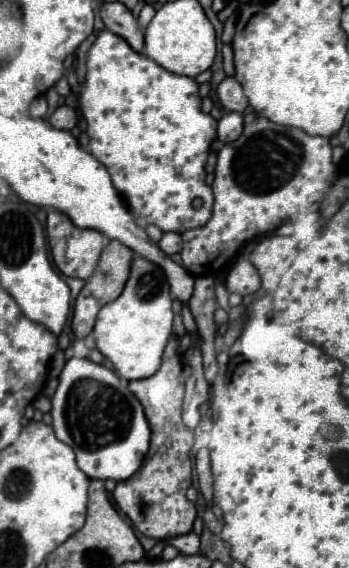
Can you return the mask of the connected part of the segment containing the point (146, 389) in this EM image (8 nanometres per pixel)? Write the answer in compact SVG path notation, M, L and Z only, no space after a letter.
M171 338L171 342L165 348L165 354L163 354L161 368L149 378L129 382L129 390L139 398L139 402L145 408L145 416L147 416L149 426L151 426L151 448L153 448L153 452L147 454L141 470L137 470L137 474L133 474L133 478L127 478L125 482L119 482L117 488L113 490L113 500L123 510L123 514L133 522L133 526L141 534L145 534L149 538L155 538L155 540L161 540L161 538L167 540L167 538L175 538L175 536L181 536L181 534L189 534L193 530L193 520L197 516L195 504L185 498L185 492L191 486L189 450L193 446L193 434L181 422L181 404L183 404L185 384L183 384L183 374L181 374L181 362L179 362L179 356L175 352L177 346L179 346L179 342L175 338Z

